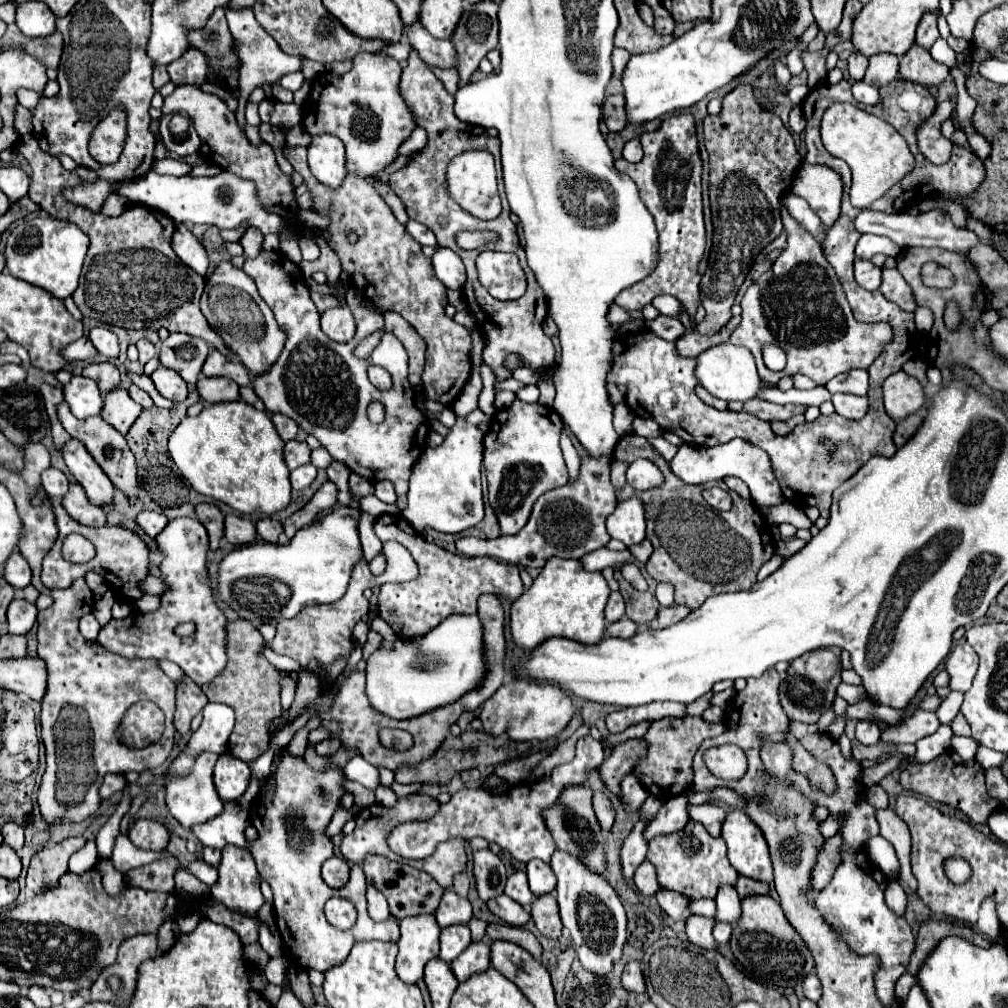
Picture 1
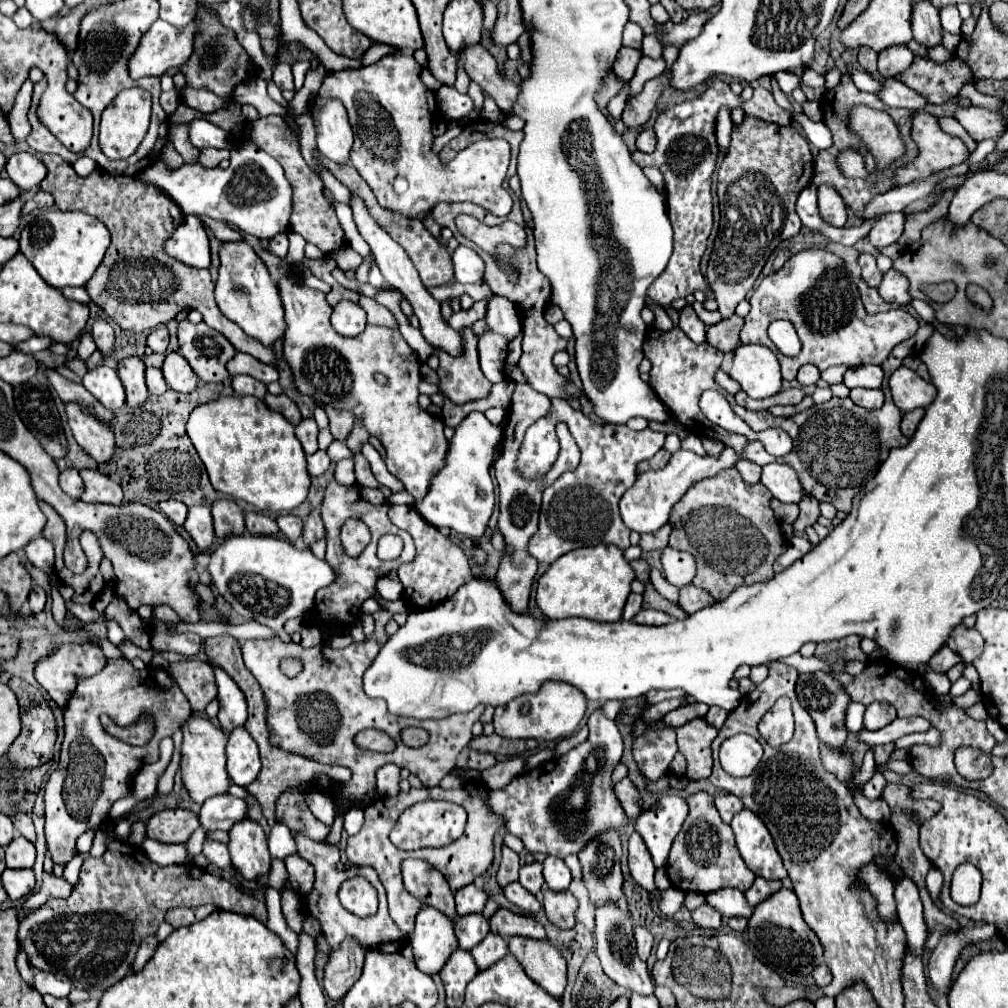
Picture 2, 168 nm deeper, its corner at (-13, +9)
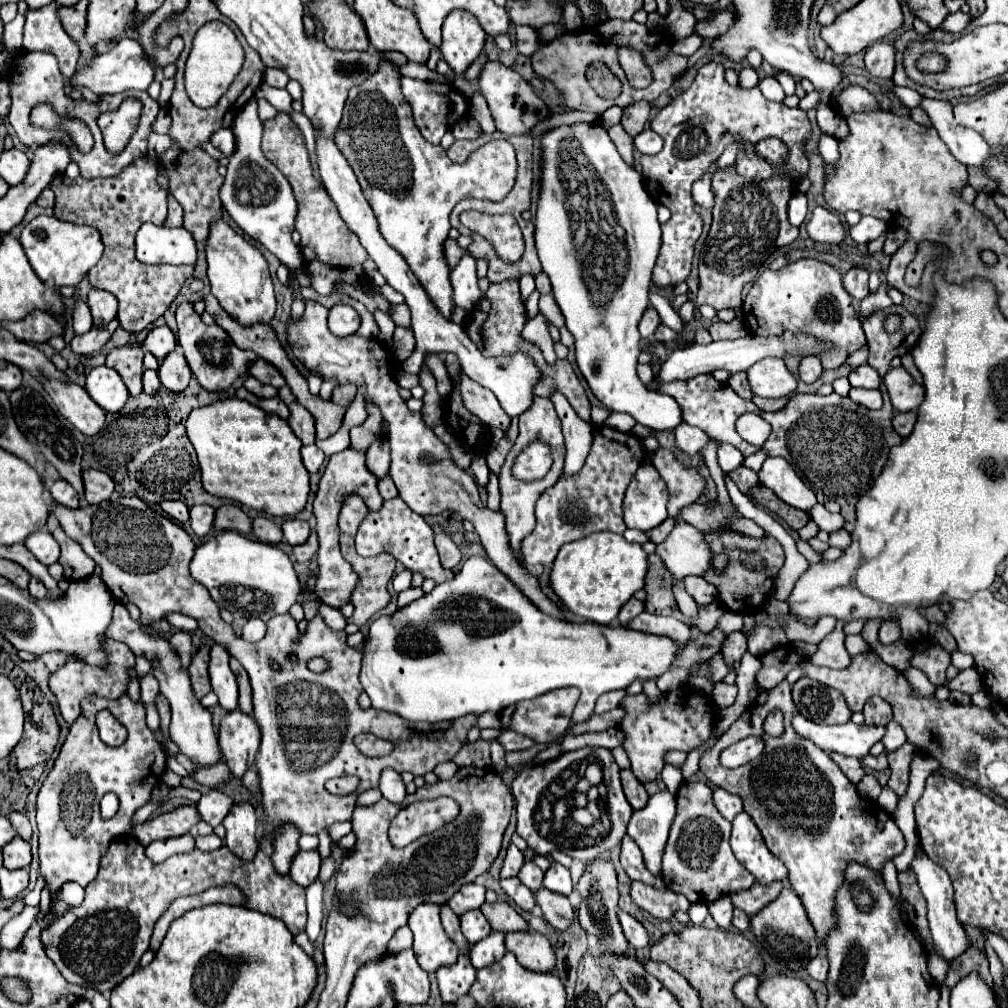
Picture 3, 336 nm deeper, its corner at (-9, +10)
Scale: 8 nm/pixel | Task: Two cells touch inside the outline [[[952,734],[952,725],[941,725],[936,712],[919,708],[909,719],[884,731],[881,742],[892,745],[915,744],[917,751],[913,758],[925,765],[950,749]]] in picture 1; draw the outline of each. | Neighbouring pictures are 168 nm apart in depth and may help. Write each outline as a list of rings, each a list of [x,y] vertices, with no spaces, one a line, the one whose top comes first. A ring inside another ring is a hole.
[[[919,708],[909,719],[884,731],[881,742],[892,745],[916,744],[918,740],[935,734],[941,726],[936,712]]]
[[[942,725],[935,734],[917,741],[915,744],[917,751],[913,758],[919,760],[922,765],[925,765],[926,762],[932,762],[934,758],[950,749],[952,734],[952,725]]]

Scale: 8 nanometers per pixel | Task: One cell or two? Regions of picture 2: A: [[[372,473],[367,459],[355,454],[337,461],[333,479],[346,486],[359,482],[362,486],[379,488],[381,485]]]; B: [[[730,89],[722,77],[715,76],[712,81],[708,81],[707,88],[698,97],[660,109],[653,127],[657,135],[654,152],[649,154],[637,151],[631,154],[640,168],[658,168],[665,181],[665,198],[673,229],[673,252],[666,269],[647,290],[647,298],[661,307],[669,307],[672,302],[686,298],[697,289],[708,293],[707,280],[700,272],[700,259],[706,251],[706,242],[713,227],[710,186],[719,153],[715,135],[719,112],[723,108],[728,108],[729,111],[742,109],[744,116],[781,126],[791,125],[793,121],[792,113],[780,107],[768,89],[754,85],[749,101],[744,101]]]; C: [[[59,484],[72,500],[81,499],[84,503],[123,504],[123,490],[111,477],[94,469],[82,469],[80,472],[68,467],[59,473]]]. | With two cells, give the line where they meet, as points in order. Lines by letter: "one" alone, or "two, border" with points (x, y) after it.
A: two, border (354, 455), (354, 476), (356, 482)
B: one
C: two, border (80, 472), (79, 475), (83, 482), (80, 498)

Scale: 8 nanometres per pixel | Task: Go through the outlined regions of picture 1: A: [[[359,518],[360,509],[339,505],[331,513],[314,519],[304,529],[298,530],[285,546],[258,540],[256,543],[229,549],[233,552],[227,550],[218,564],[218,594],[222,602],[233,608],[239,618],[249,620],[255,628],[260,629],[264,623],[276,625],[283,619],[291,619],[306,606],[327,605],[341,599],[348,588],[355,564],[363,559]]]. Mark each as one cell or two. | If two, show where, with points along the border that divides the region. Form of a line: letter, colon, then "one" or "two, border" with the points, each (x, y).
A: one

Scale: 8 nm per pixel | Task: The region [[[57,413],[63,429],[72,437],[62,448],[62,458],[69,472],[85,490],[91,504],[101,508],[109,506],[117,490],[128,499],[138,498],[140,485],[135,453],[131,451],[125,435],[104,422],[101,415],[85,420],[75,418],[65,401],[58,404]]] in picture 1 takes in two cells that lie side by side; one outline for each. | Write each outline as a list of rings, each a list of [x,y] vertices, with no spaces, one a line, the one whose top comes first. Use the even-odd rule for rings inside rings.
[[[65,401],[58,404],[57,413],[63,429],[71,435],[72,439],[77,439],[83,443],[87,452],[91,454],[91,457],[99,464],[101,470],[109,477],[113,487],[123,493],[128,499],[138,498],[140,485],[135,453],[131,451],[125,435],[117,432],[113,426],[104,422],[101,415],[92,416],[85,420],[75,418]]]
[[[77,439],[70,440],[62,448],[62,458],[69,472],[85,490],[92,505],[105,508],[113,502],[117,489],[87,452],[83,443]]]

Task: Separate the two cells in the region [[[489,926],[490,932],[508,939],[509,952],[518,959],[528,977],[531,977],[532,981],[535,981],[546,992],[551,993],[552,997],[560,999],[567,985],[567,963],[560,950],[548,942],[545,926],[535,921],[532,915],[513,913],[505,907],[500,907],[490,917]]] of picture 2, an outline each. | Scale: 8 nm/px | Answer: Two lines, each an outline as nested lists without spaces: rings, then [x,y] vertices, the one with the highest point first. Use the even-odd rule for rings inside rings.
[[[500,907],[489,920],[490,932],[503,938],[514,936],[530,939],[547,939],[545,926],[535,921],[532,915],[513,913],[505,907]]]
[[[514,936],[508,942],[509,952],[518,959],[528,977],[552,997],[560,999],[567,985],[567,963],[560,950],[547,939]]]

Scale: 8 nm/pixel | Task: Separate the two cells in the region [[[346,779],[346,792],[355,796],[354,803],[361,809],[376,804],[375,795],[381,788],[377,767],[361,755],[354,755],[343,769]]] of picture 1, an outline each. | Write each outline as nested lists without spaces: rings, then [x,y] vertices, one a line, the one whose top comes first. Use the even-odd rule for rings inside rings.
[[[354,755],[345,765],[343,769],[346,779],[359,782],[368,788],[377,792],[380,785],[380,776],[377,771],[377,767],[370,764],[368,760],[365,760],[361,755]]]
[[[345,779],[344,785],[346,785],[346,792],[353,793],[355,796],[354,803],[361,809],[376,804],[375,795],[377,792],[374,790],[369,790],[362,784],[359,784],[359,782],[354,782],[348,779]]]

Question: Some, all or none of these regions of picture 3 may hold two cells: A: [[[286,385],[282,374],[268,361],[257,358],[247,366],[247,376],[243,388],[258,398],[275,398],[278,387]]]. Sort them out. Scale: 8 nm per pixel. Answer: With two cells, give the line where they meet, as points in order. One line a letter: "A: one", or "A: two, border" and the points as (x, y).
A: two, border (247, 375), (255, 377), (262, 383), (268, 383), (277, 387)

